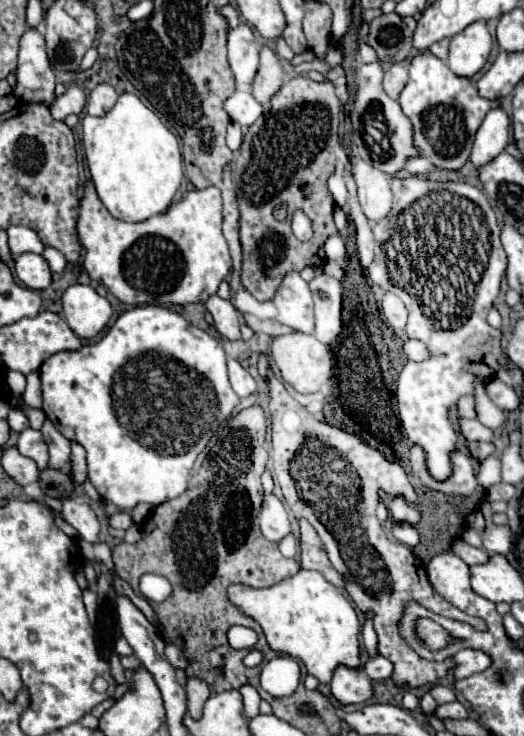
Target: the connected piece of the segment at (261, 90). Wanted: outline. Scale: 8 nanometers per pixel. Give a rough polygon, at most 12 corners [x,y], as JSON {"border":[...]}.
{"border":[[264,46],[252,96],[268,104],[284,82],[276,52]]}

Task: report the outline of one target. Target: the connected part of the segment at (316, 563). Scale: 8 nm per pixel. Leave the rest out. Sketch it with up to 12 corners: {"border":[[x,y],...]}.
{"border":[[300,520],[302,568],[318,570],[330,584],[344,578],[330,564],[322,540]]}

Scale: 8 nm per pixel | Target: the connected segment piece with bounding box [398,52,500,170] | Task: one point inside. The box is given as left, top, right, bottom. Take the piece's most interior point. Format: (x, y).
(438, 102)

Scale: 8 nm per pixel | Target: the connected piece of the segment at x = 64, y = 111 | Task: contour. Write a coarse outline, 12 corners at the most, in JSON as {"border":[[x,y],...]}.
{"border":[[68,86],[50,112],[56,120],[80,114],[86,94],[80,86]]}

